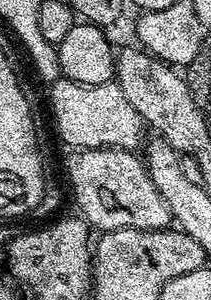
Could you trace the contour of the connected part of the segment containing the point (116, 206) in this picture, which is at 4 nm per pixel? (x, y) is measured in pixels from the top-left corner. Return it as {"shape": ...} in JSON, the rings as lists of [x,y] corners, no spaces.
{"shape":[[[109,146],[103,150],[75,149],[71,154],[74,155],[66,162],[66,174],[70,177],[71,188],[74,189],[74,202],[82,209],[81,217],[95,231],[109,232],[120,228],[165,230],[171,225],[172,217],[168,204],[164,196],[160,196],[156,184],[152,184],[150,173],[146,171],[145,161],[135,151],[114,150]]]}

